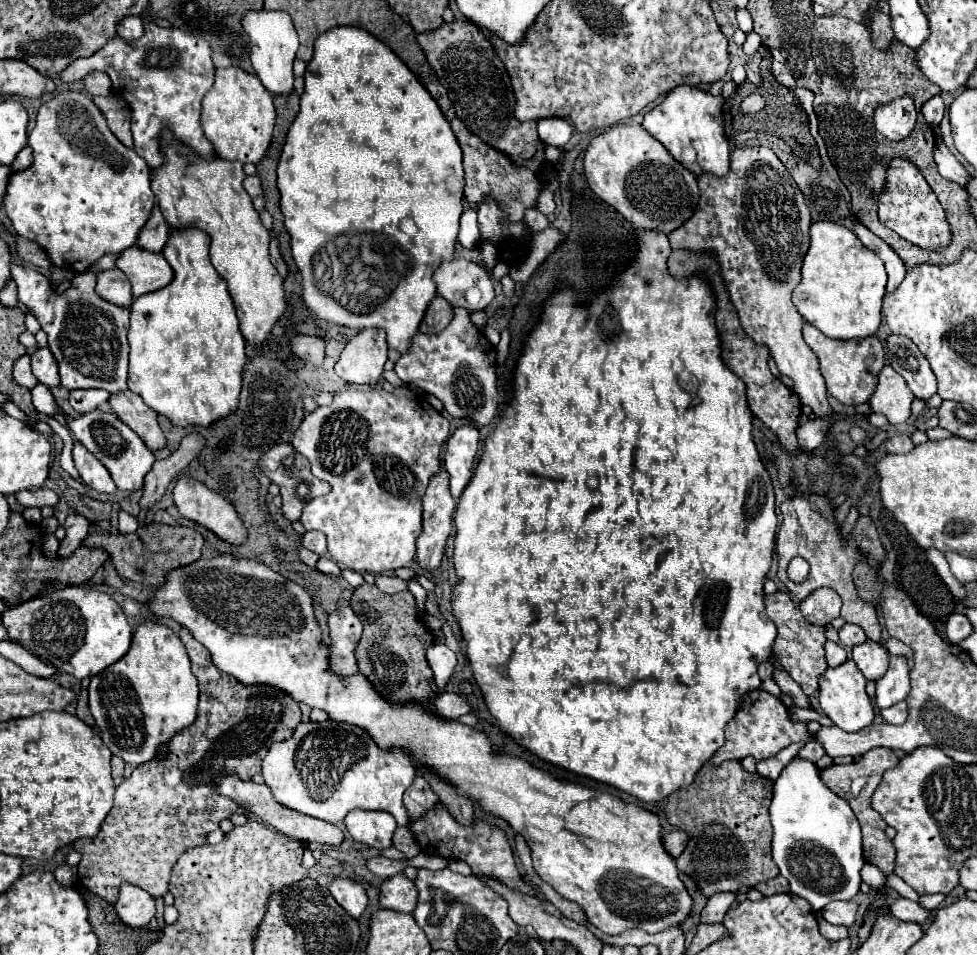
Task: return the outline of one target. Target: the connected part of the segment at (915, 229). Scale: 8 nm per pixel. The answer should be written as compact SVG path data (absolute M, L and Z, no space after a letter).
M893 159L887 169L885 193L879 197L879 219L885 227L923 249L937 251L947 247L947 243L951 241L951 229L945 221L941 203L937 201L933 189L927 185L919 169L905 159Z

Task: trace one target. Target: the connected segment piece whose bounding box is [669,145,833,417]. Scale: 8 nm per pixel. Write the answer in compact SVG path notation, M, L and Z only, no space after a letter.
M739 147L731 153L729 173L723 177L715 177L711 173L701 175L699 179L701 199L693 213L693 217L683 223L677 231L669 235L671 249L691 251L691 253L711 253L721 267L721 277L725 281L729 299L737 309L743 331L755 343L763 343L769 347L771 357L775 359L781 375L793 379L793 391L799 395L803 405L813 409L815 417L827 417L833 409L827 403L825 381L819 373L819 361L815 353L807 347L801 335L803 317L797 313L791 303L791 293L801 279L801 263L809 249L809 227L811 215L805 205L803 193L787 173L785 165L777 159L777 155L769 147Z

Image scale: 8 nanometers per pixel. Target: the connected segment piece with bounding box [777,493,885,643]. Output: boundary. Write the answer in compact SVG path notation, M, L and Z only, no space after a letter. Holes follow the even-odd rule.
M797 493L793 497L789 497L787 501L781 503L781 515L783 515L783 523L781 523L781 529L779 529L779 535L777 535L777 557L779 557L779 573L777 577L787 585L787 589L799 599L807 599L807 595L811 595L811 591L817 591L821 587L829 587L833 591L837 591L837 595L843 599L843 609L841 609L841 617L847 621L847 623L855 623L859 625L867 639L871 641L877 641L881 643L881 627L879 627L879 619L877 619L877 609L873 603L867 603L865 599L859 599L859 591L855 587L855 581L853 581L853 569L859 561L865 561L869 567L873 569L879 569L885 561L885 549L883 549L883 543L877 535L877 529L873 525L873 521L869 517L859 517L855 527L849 531L849 533L843 533L843 525L837 523L835 519L835 505L831 503L831 499L827 495L805 495L805 493ZM793 557L803 557L809 565L811 565L811 571L807 575L807 579L803 583L793 583L789 577L787 577L787 565Z

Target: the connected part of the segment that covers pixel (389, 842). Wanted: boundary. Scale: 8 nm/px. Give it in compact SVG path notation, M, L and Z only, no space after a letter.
M355 809L347 813L345 825L351 837L359 843L365 843L367 847L373 849L393 847L393 833L397 829L393 815L387 815L383 811Z

